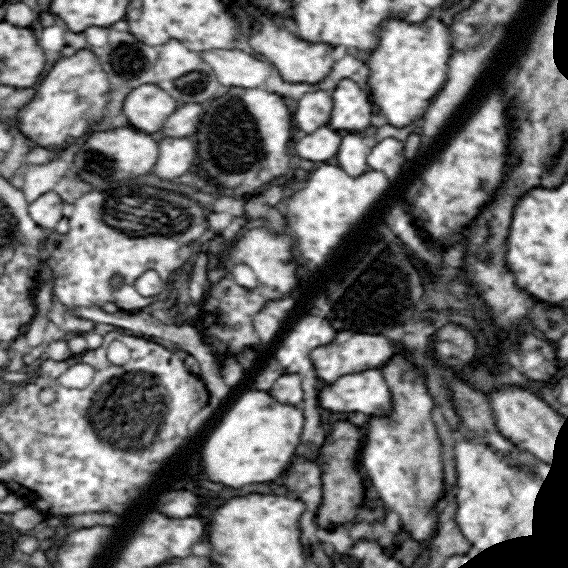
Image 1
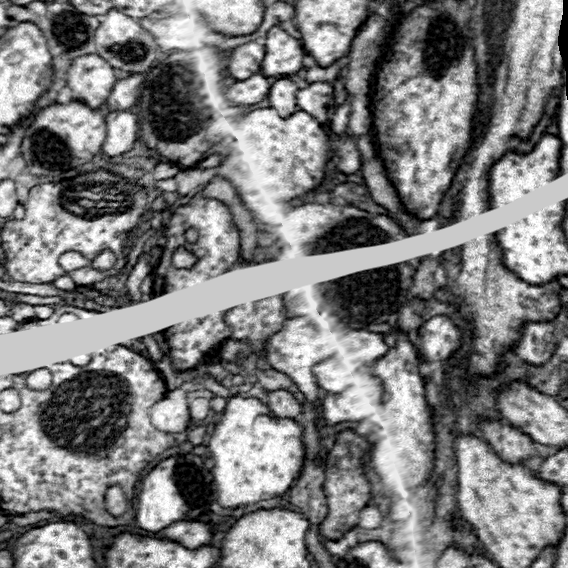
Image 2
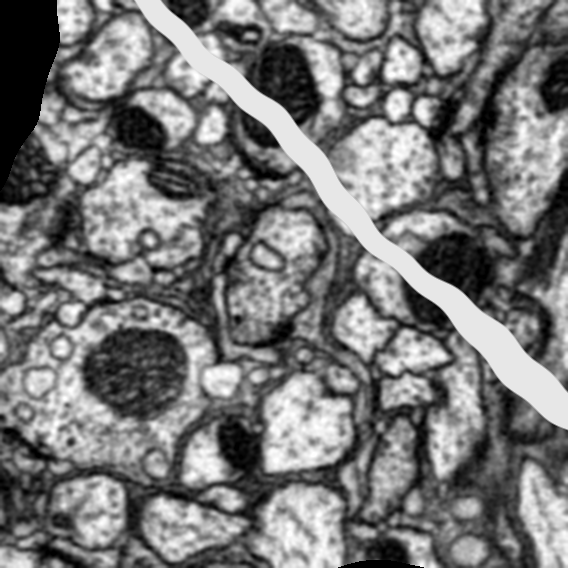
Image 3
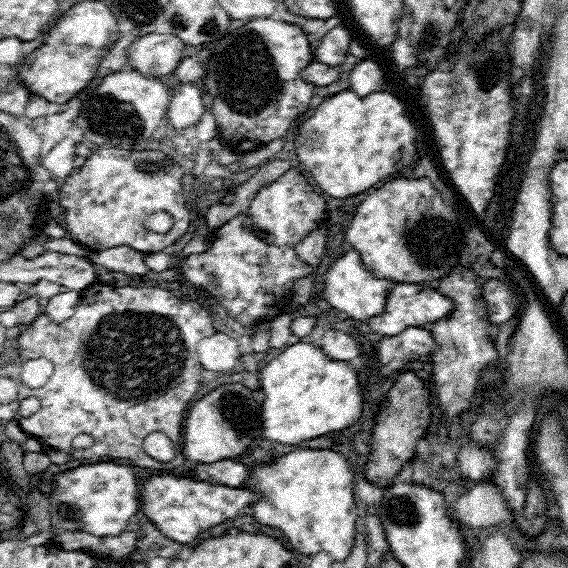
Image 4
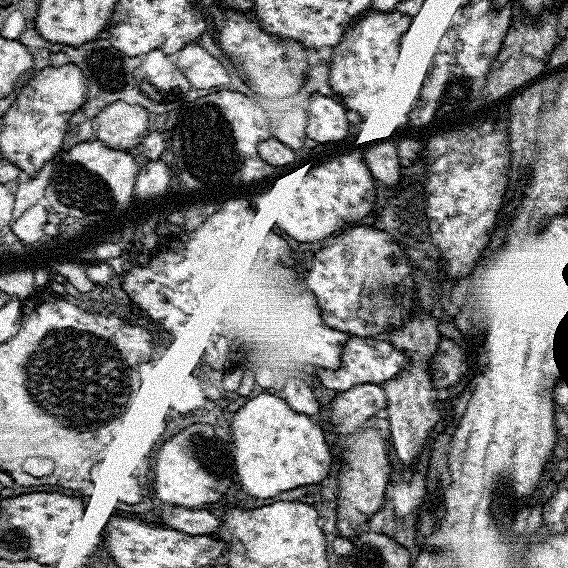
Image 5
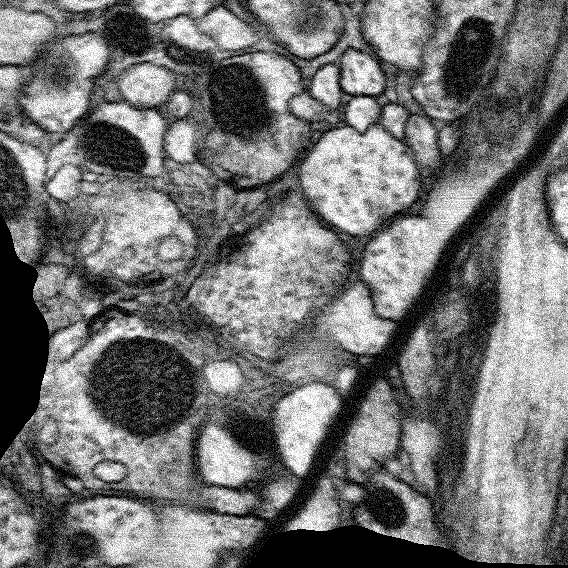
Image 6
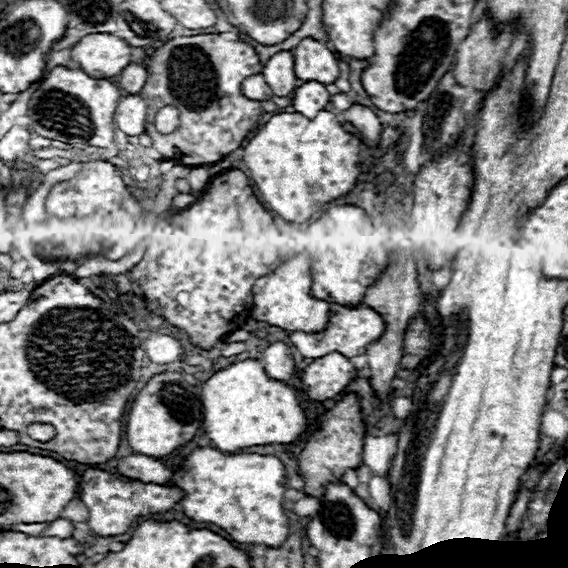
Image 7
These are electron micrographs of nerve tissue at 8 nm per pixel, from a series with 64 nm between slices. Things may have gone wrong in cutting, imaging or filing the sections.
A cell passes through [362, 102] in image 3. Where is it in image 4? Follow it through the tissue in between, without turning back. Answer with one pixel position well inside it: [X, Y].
[323, 75]

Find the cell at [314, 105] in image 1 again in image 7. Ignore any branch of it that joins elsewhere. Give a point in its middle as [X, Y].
[279, 72]

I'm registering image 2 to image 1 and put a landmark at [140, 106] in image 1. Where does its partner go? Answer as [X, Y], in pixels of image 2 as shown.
[86, 77]

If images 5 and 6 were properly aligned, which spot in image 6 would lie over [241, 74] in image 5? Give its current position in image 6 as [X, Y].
[274, 35]

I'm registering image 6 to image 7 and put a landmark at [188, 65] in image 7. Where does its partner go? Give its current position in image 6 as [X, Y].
[230, 86]

